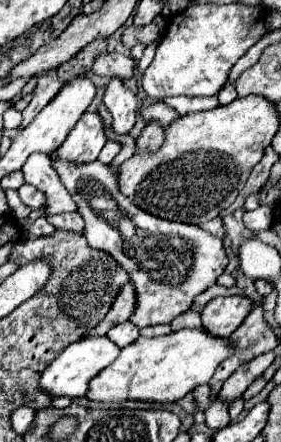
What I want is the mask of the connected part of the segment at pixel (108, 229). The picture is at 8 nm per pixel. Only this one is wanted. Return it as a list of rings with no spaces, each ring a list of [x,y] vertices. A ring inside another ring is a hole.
[[[55,161],[53,167],[65,189],[79,205],[79,213],[85,219],[87,243],[93,249],[115,257],[115,261],[119,261],[131,277],[131,285],[137,291],[137,303],[129,321],[137,327],[170,324],[175,317],[187,313],[193,307],[195,297],[215,285],[217,277],[225,271],[229,259],[219,237],[197,225],[165,221],[135,207],[125,195],[119,193],[117,175],[109,165],[101,165],[99,161],[89,165],[67,165],[65,161]],[[85,179],[103,185],[103,191],[117,203],[117,207],[113,211],[95,211],[79,187]]]

